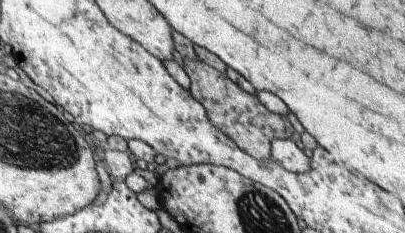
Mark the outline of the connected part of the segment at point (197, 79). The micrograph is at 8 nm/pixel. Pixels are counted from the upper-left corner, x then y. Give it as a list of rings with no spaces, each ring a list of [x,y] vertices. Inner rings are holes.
[[[184,58],[183,69],[190,79],[191,95],[203,105],[207,112],[210,122],[227,137],[230,137],[244,152],[247,152],[251,157],[263,162],[271,159],[270,153],[271,142],[277,138],[279,140],[289,140],[293,132],[291,122],[284,115],[279,115],[269,111],[267,107],[261,103],[261,100],[251,91],[240,88],[229,76],[225,73],[217,71],[208,63],[199,60],[198,58]]]

